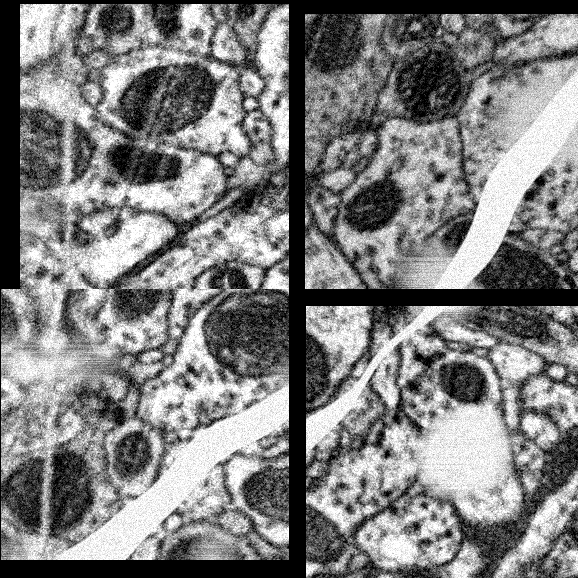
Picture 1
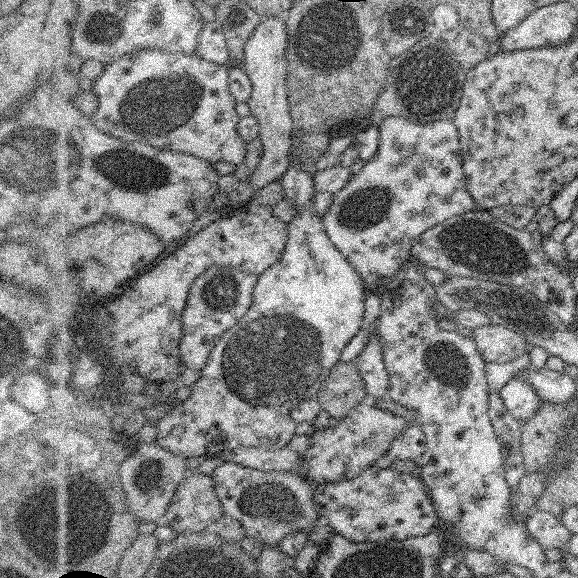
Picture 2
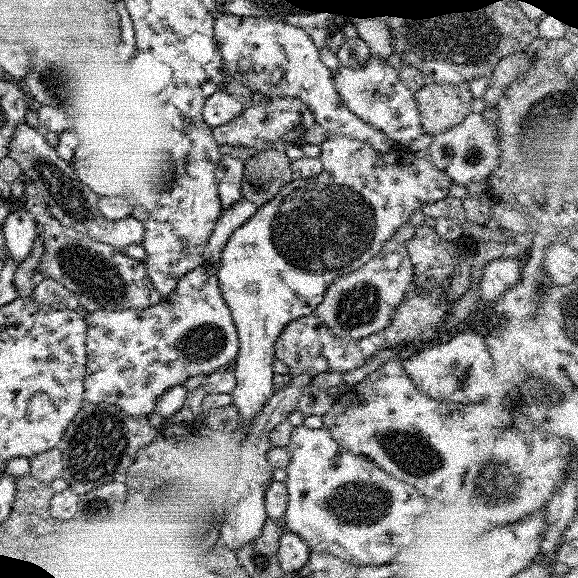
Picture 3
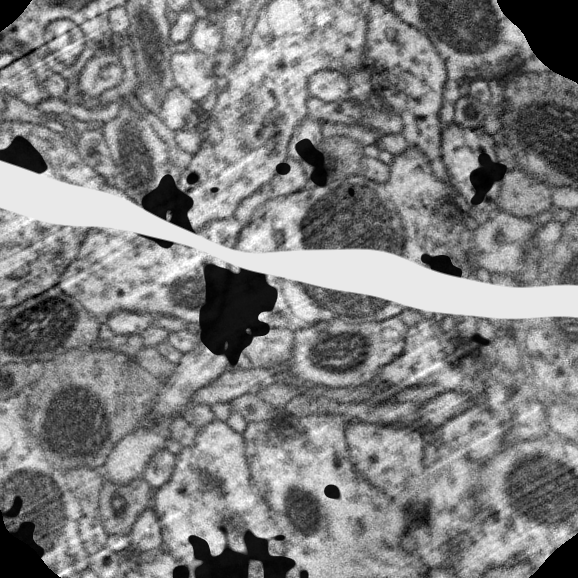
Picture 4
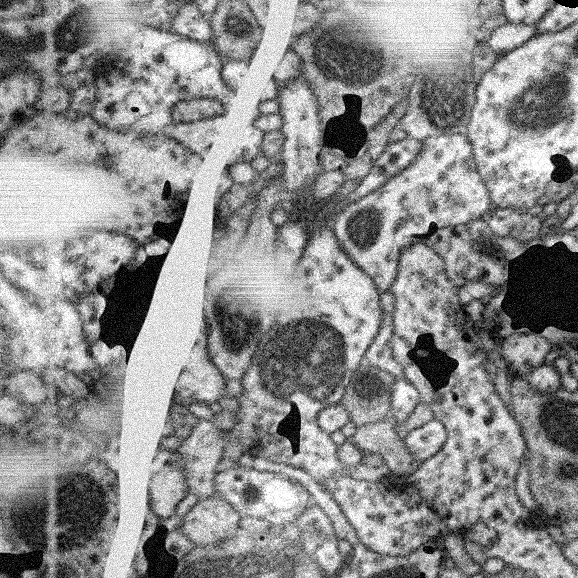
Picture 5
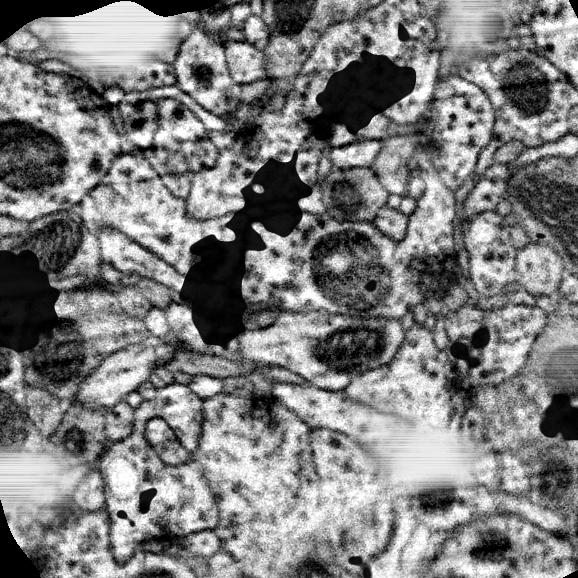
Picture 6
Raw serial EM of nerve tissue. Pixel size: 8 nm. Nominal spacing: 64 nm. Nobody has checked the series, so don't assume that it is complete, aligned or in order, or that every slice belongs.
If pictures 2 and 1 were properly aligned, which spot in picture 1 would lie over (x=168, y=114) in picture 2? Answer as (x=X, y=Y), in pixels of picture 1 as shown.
(x=176, y=107)

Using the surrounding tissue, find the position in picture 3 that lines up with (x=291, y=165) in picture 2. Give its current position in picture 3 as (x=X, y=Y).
(x=252, y=407)

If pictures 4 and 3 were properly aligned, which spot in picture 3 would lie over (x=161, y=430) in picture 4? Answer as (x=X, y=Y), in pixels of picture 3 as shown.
(x=253, y=469)

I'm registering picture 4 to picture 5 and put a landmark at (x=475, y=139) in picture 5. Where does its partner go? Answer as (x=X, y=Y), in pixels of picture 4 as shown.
(x=55, y=273)

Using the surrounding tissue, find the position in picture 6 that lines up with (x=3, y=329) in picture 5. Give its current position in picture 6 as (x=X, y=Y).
(x=446, y=517)

